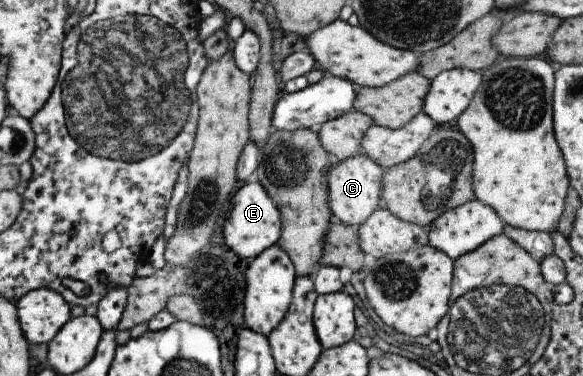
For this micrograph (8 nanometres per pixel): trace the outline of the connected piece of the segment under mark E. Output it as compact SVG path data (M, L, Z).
M260 182L244 183L236 188L228 199L229 215L224 220L221 233L224 244L241 259L253 259L264 249L271 247L280 234L280 217L276 205L269 199Z

